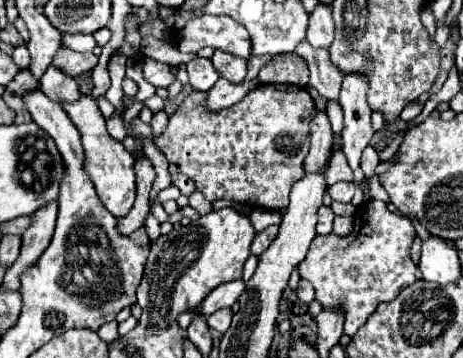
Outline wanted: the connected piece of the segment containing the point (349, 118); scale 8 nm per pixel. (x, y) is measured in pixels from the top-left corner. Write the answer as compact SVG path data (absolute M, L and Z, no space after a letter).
M344 76L340 90L340 106L344 110L344 130L342 130L342 152L346 154L348 166L356 170L360 166L362 150L370 144L372 132L372 110L368 108L366 94L368 84L362 76Z

